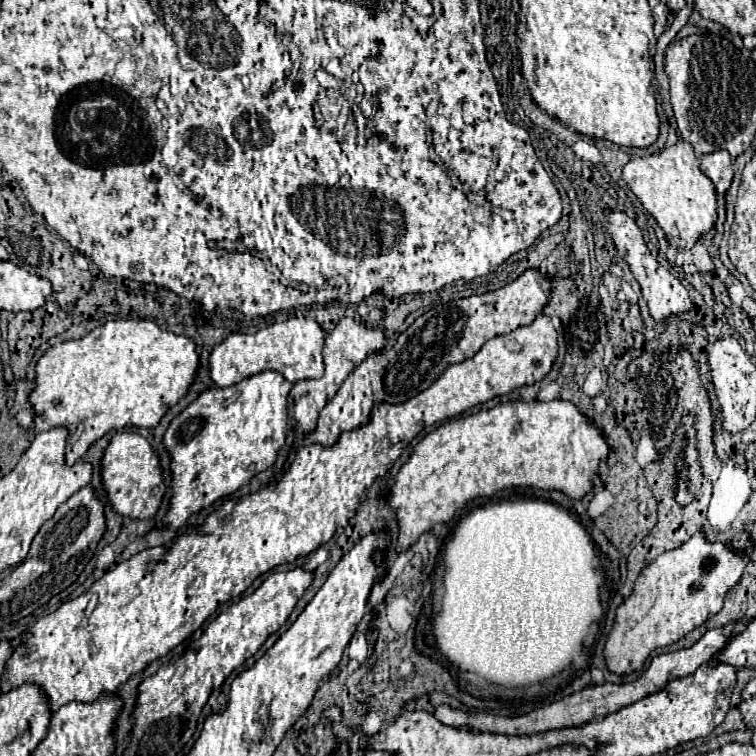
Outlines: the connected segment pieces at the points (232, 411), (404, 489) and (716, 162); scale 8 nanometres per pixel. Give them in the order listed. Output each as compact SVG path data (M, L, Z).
M263 371L237 385L203 391L169 423L163 447L171 457L173 481L169 511L163 517L165 527L177 531L199 509L239 491L253 477L249 465L255 465L255 473L259 473L275 463L287 435L287 395L291 387L283 375Z
M563 399L549 403L529 401L529 403L499 403L489 411L479 411L469 417L461 417L439 425L427 433L411 451L411 457L399 469L395 485L387 495L389 507L397 515L399 537L397 553L409 549L423 533L427 533L435 523L451 521L455 511L475 497L491 497L493 493L507 487L535 487L535 489L555 489L571 499L583 499L591 491L591 477L599 469L599 463L609 455L607 441L589 417L581 415L579 409Z
M713 151L709 155L701 157L701 171L713 181L715 191L717 191L717 205L719 205L719 223L725 221L725 193L731 185L733 179L733 169L731 169L731 157L727 151Z

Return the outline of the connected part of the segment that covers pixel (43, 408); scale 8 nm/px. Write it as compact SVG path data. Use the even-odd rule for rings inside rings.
M107 321L103 327L93 329L77 341L63 341L49 347L35 365L35 389L29 393L29 403L35 411L33 429L35 433L49 431L55 427L67 429L65 463L71 467L89 449L93 441L113 429L123 427L155 427L169 407L187 393L193 383L199 357L195 343L189 337L173 335L171 331L159 329L153 321Z

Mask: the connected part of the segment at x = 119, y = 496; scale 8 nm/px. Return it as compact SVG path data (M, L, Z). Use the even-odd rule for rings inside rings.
M115 433L103 451L101 483L113 509L121 517L149 519L157 513L165 495L165 483L159 467L159 457L153 453L149 441L139 433Z

